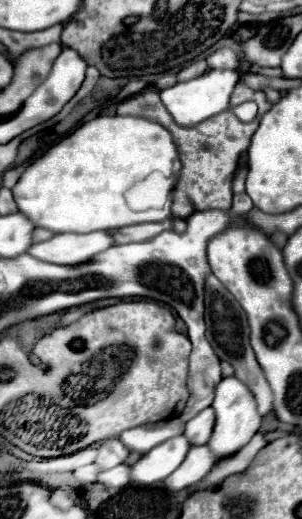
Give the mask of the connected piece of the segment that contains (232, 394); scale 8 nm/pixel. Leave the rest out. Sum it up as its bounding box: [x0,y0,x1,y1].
[207,376,261,460]

